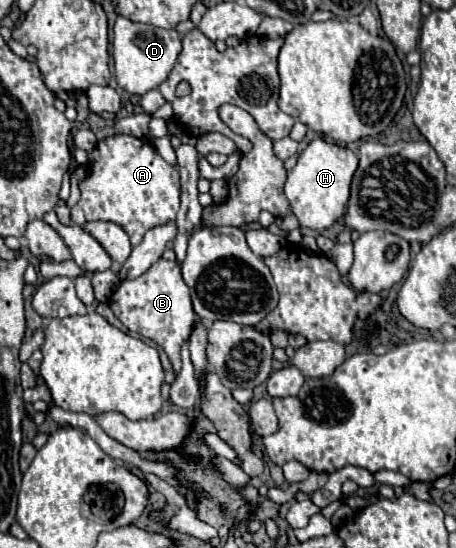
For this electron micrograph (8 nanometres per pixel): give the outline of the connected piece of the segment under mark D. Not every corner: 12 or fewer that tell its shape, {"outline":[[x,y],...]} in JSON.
{"outline":[[115,22],[117,84],[145,94],[169,76],[181,36]]}

